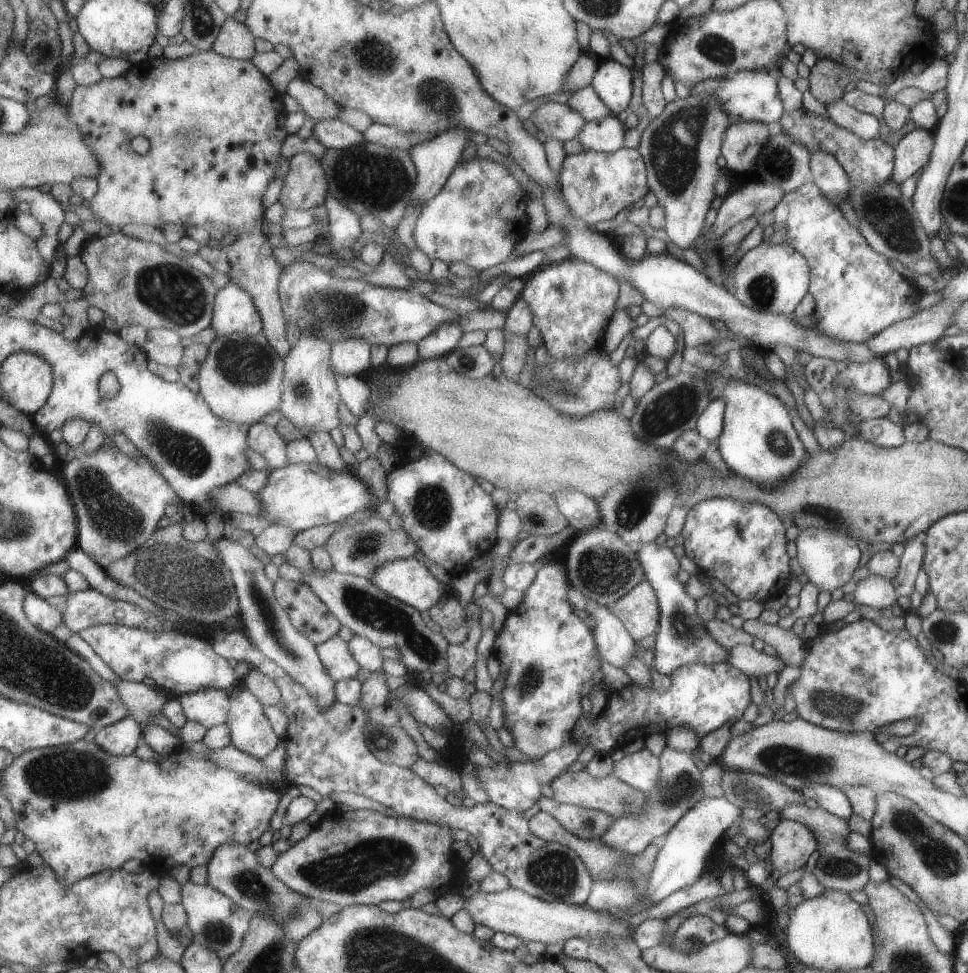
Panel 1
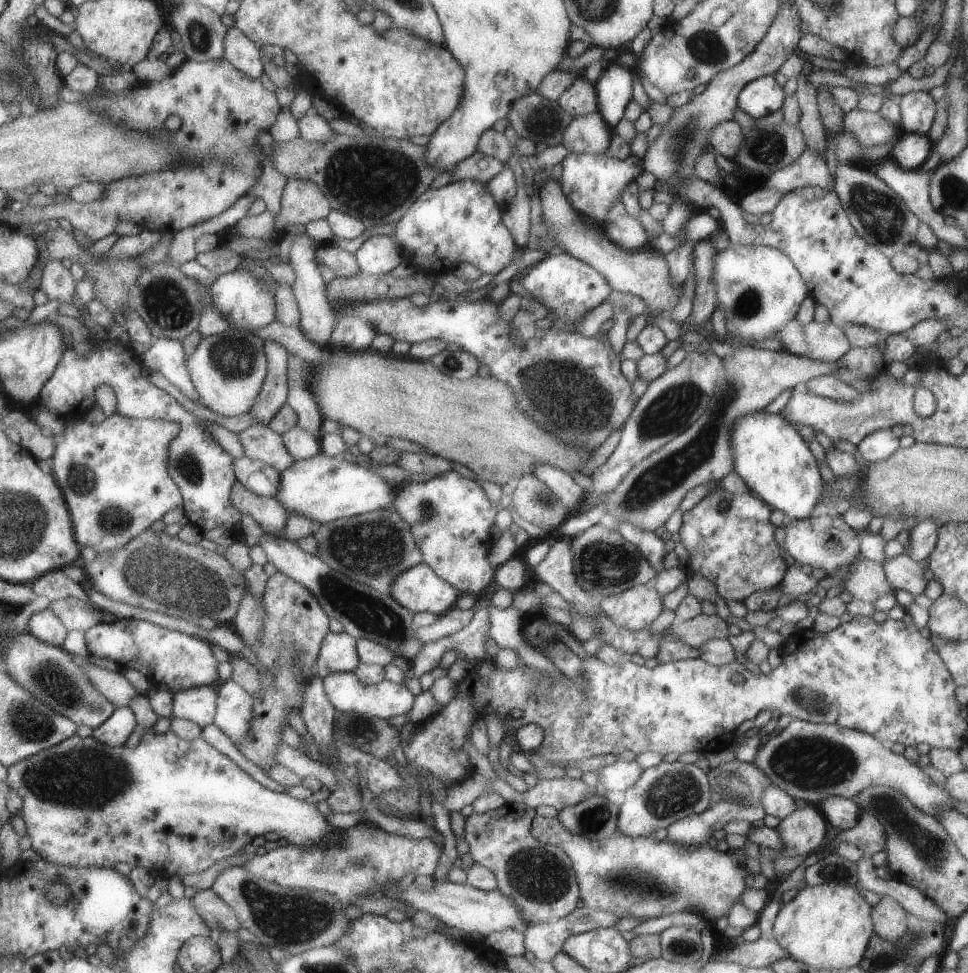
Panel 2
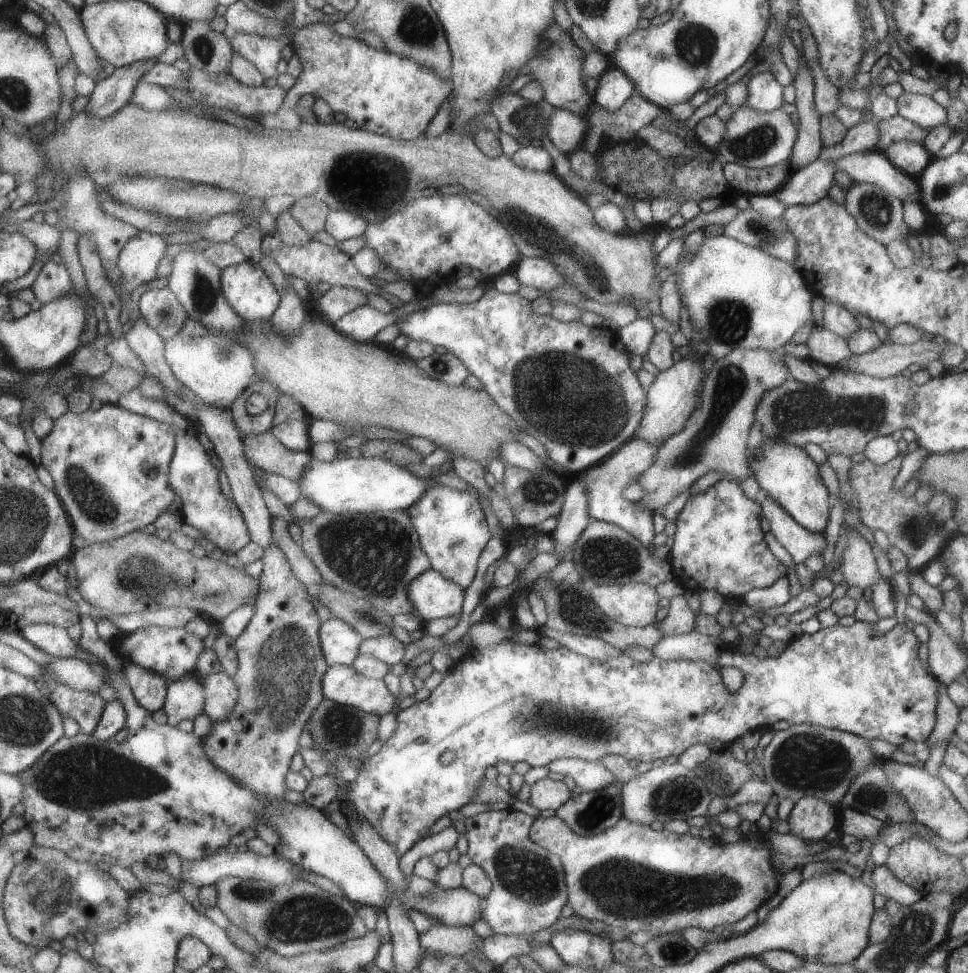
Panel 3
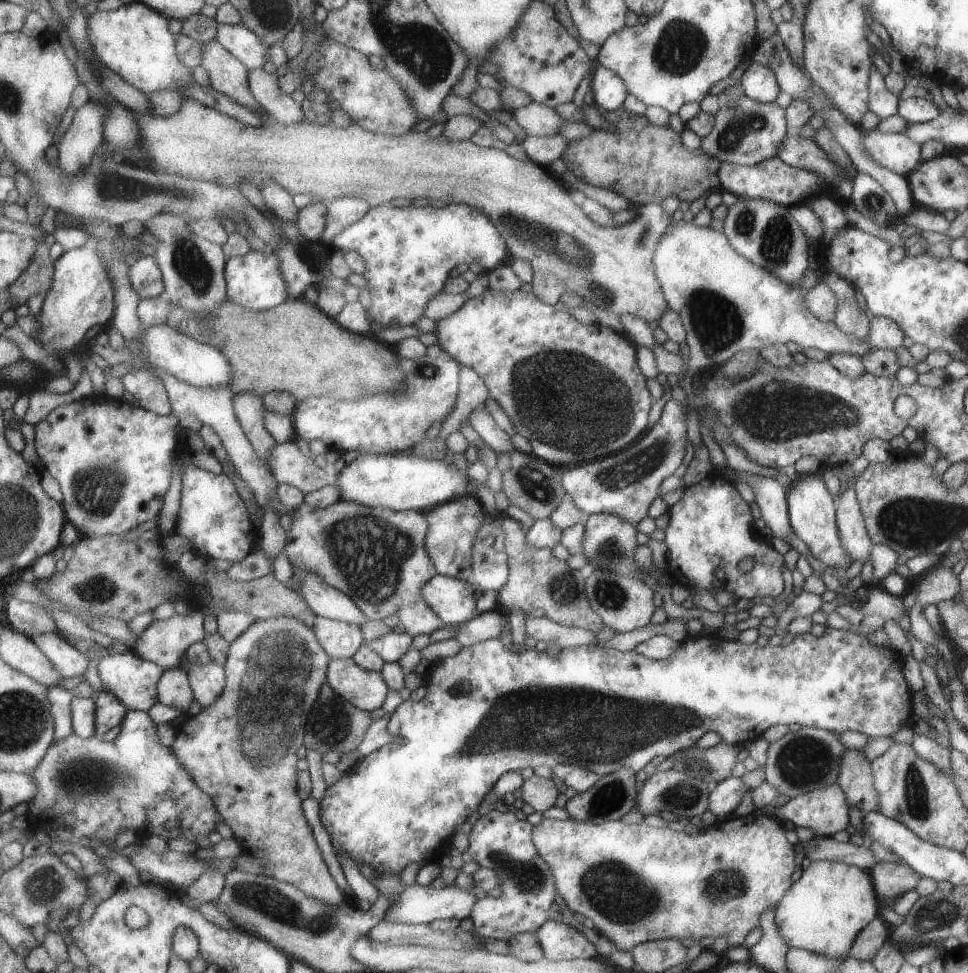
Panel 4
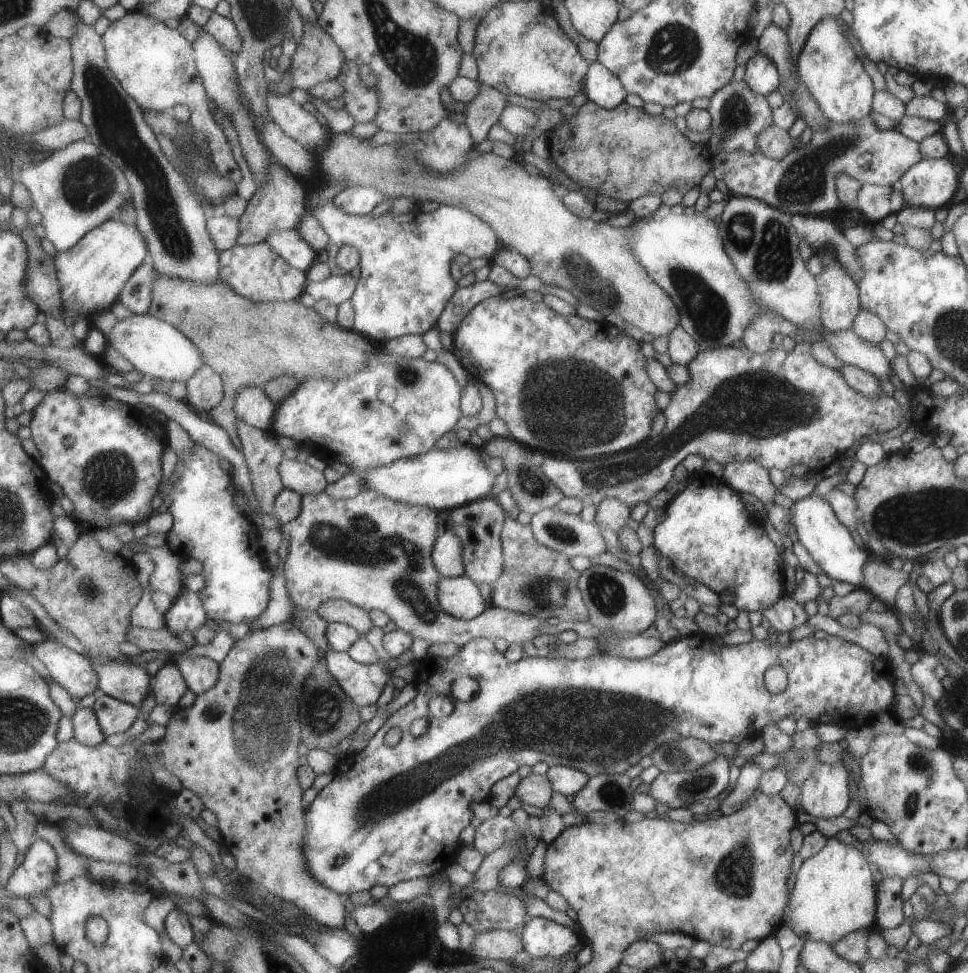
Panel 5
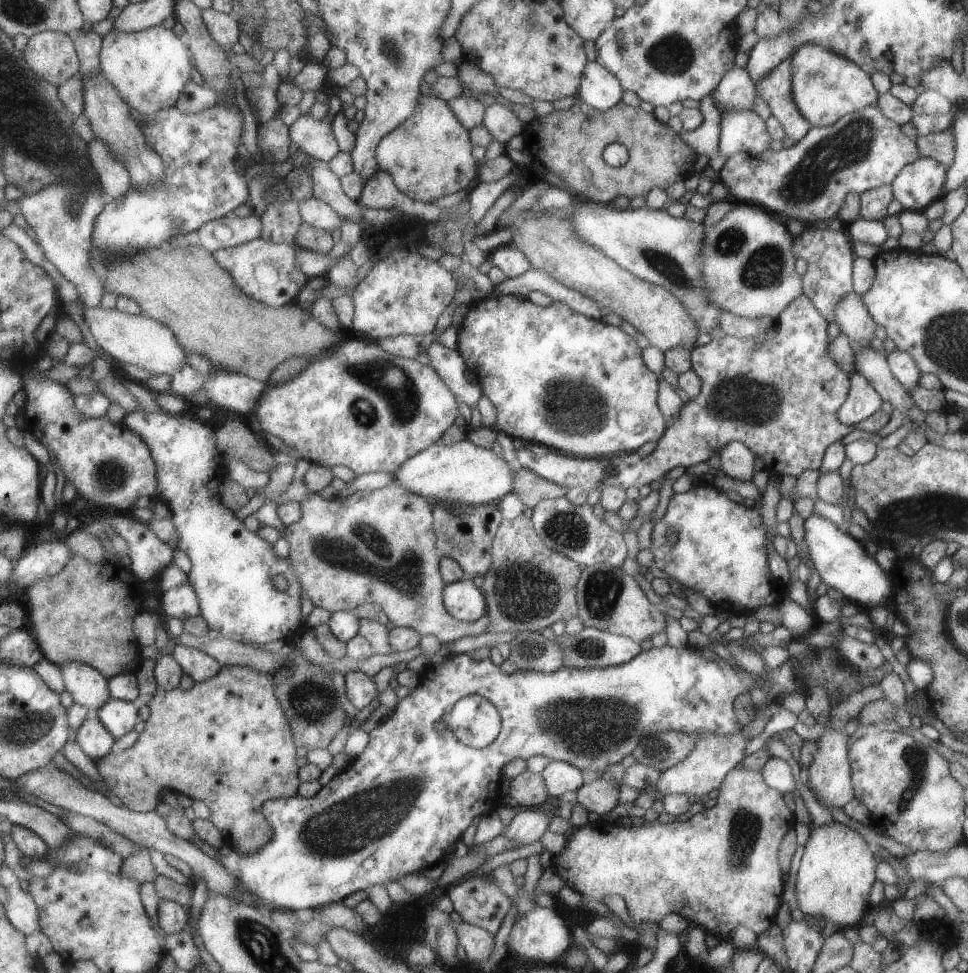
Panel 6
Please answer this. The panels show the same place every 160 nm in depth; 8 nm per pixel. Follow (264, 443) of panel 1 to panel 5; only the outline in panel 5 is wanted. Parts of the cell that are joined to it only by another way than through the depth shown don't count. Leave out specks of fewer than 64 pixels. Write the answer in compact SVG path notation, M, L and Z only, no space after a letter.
M283 459L279 464L279 474L285 489L300 492L303 496L323 493L328 487L327 478L307 462L295 459Z

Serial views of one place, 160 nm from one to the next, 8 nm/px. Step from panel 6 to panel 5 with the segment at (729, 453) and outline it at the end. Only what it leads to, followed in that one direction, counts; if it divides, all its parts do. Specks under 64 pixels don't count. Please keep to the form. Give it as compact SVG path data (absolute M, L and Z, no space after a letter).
M733 461L732 463L727 463L723 466L721 478L738 493L748 492L749 494L755 496L759 502L762 502L760 508L763 507L763 503L765 505L769 503L775 504L773 502L773 494L777 492L777 489L773 487L771 479L769 479L769 475L767 474L767 470L765 470L762 466L759 466L755 461Z

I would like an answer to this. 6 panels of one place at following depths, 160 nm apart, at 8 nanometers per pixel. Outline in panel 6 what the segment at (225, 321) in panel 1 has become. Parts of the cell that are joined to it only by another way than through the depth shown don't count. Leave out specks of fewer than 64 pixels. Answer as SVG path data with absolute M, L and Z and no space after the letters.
M257 239L238 246L213 252L215 259L227 270L244 294L273 308L296 303L299 292L310 282L299 265L295 244L269 242Z

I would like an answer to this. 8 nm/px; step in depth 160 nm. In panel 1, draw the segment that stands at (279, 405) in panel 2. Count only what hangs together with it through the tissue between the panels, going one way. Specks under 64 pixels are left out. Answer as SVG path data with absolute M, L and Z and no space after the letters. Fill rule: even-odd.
M211 50L199 51L175 60L163 56L154 59L149 58L146 61L133 64L125 76L112 79L104 78L101 82L91 86L79 85L74 92L69 108L73 112L73 119L86 138L87 144L90 144L102 164L102 173L98 176L100 189L89 205L98 221L109 226L112 230L133 222L152 225L158 229L161 228L161 224L173 223L182 224L181 226L185 228L200 226L206 229L207 232L212 228L217 228L224 234L233 234L237 231L238 239L226 248L231 263L229 278L234 283L242 286L254 298L255 306L259 309L259 314L262 314L264 333L267 335L269 342L275 347L275 350L285 359L292 352L293 346L288 337L288 320L284 314L280 298L280 281L282 280L284 267L275 258L274 246L264 229L266 220L263 216L266 208L264 196L270 188L271 181L275 179L275 170L277 170L277 164L279 164L279 158L281 158L281 148L283 148L285 140L289 138L289 132L287 132L288 112L285 104L283 104L283 95L284 93L277 91L277 88L269 82L267 75L263 74L254 62L226 57ZM137 136L143 136L150 142L150 148L145 154L139 154L139 152L133 150L133 138L137 138Z

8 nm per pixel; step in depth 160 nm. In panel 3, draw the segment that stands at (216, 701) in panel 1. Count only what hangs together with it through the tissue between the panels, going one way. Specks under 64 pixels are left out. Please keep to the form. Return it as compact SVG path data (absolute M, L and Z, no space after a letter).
M187 675L168 686L168 697L163 709L167 711L167 724L177 727L181 721L194 721L205 713L206 688L201 678Z

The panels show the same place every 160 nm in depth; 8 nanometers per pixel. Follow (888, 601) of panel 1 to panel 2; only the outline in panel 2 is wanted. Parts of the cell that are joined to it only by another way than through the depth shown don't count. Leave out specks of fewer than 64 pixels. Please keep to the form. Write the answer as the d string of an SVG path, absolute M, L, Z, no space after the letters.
M859 557L853 565L854 569L852 570L852 573L849 578L846 578L843 584L844 590L847 591L853 598L872 603L880 596L893 592L890 584L887 582L884 568L881 564Z

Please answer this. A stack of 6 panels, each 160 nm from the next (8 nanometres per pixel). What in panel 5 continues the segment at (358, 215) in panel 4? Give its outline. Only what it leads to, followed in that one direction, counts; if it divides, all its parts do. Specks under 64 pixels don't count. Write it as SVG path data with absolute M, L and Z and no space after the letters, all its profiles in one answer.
M354 186L344 188L334 199L334 205L350 215L366 215L374 210L388 196L377 187Z

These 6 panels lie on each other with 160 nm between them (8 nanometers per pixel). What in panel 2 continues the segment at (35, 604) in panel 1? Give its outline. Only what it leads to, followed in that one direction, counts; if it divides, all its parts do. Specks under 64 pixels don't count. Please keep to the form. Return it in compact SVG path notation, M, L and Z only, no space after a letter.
M49 608L33 613L29 619L27 630L41 640L60 647L64 646L69 631L61 618Z

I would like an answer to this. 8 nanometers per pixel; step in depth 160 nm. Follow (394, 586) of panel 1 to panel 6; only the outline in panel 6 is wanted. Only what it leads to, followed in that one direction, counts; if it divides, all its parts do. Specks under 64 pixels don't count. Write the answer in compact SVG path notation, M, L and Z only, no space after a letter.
M470 577L447 585L444 602L451 616L463 622L477 622L488 612L486 595Z

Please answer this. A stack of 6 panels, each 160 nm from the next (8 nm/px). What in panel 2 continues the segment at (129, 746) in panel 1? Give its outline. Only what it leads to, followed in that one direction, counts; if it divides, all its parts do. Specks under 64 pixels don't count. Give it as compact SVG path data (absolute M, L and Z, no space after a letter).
M118 707L107 722L94 729L92 736L114 747L126 746L138 724L137 715L131 707Z

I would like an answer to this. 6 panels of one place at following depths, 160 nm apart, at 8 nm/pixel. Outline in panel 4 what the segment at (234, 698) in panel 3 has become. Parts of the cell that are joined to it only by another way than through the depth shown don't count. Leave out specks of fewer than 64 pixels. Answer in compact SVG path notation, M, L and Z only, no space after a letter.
M189 660L184 662L188 670L190 681L196 700L204 707L215 704L226 689L226 667L215 660L210 663L192 664Z

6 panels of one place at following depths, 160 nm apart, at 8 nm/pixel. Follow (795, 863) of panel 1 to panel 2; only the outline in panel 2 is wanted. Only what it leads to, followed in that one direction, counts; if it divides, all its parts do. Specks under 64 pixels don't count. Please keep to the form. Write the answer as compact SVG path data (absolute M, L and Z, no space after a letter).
M808 803L781 819L774 829L782 842L782 856L806 856L823 842L829 825L816 804Z

